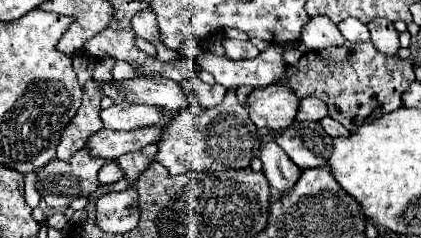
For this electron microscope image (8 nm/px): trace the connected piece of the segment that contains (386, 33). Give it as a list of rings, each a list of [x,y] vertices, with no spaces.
[[[385,17],[373,19],[369,25],[371,31],[371,41],[375,43],[375,47],[379,51],[383,51],[385,55],[395,55],[399,51],[399,31],[395,29],[395,25],[391,21],[387,21]]]

